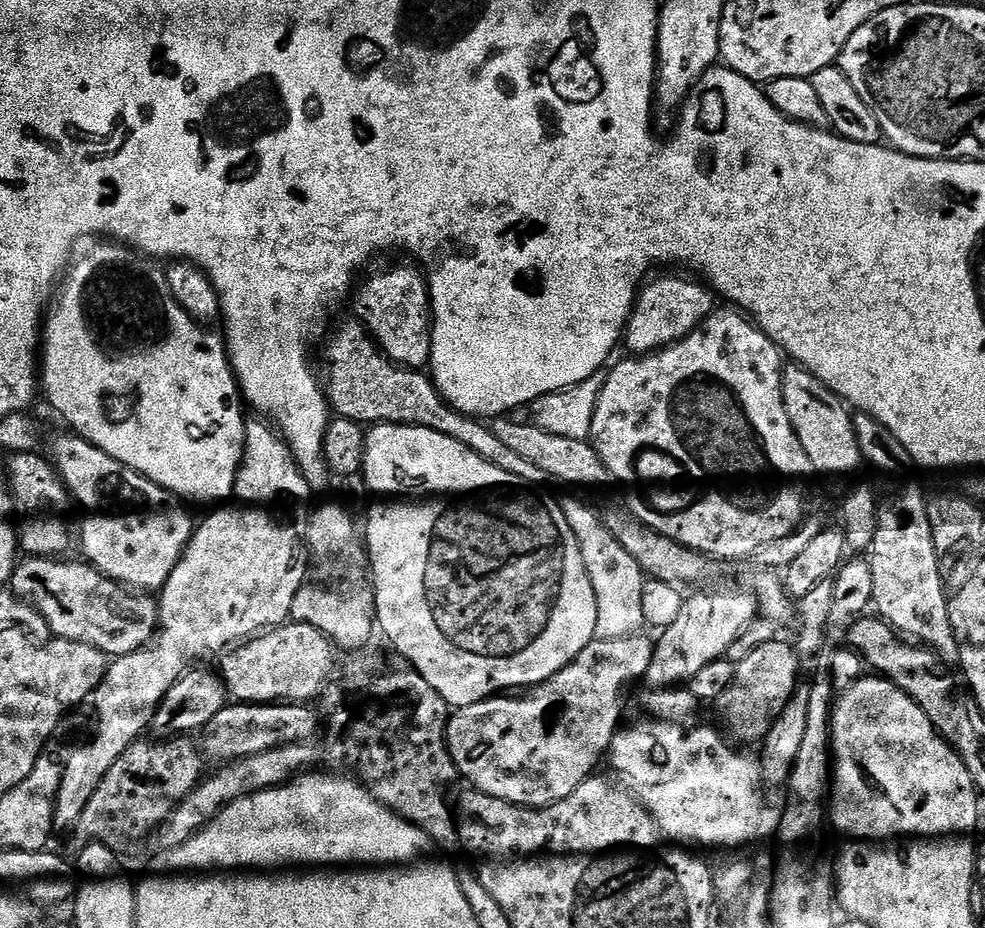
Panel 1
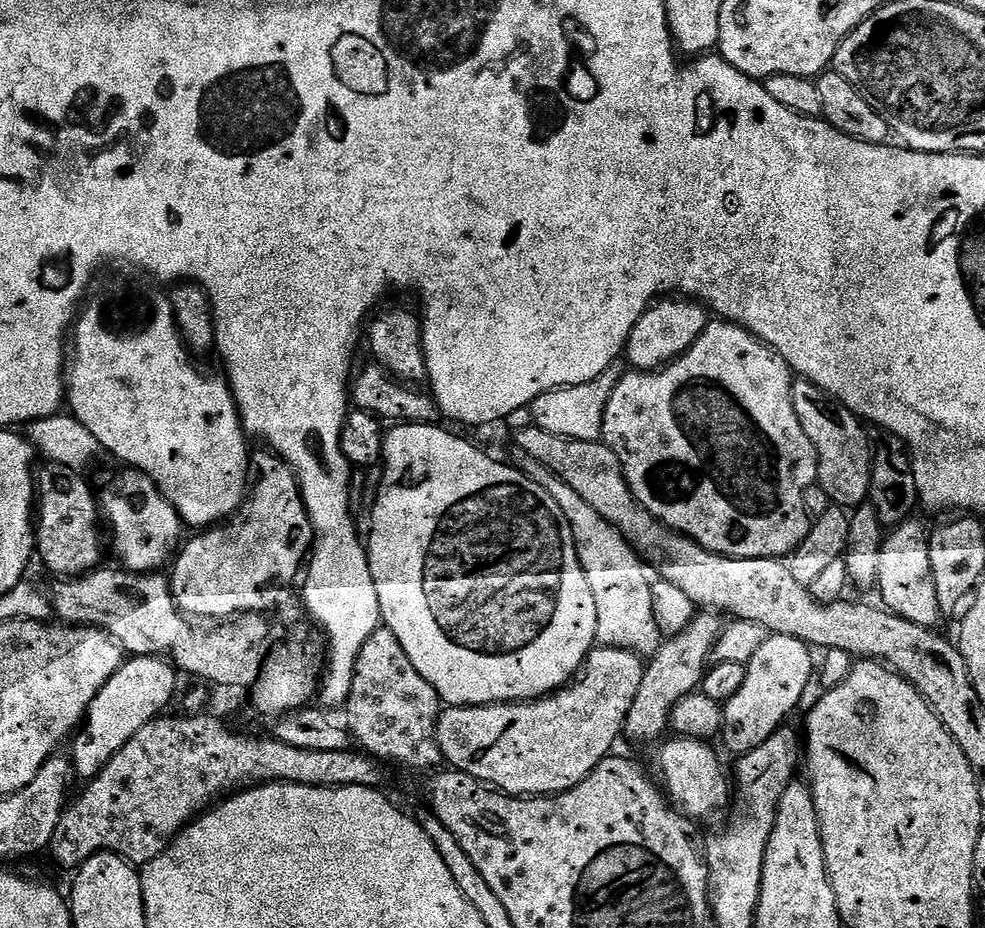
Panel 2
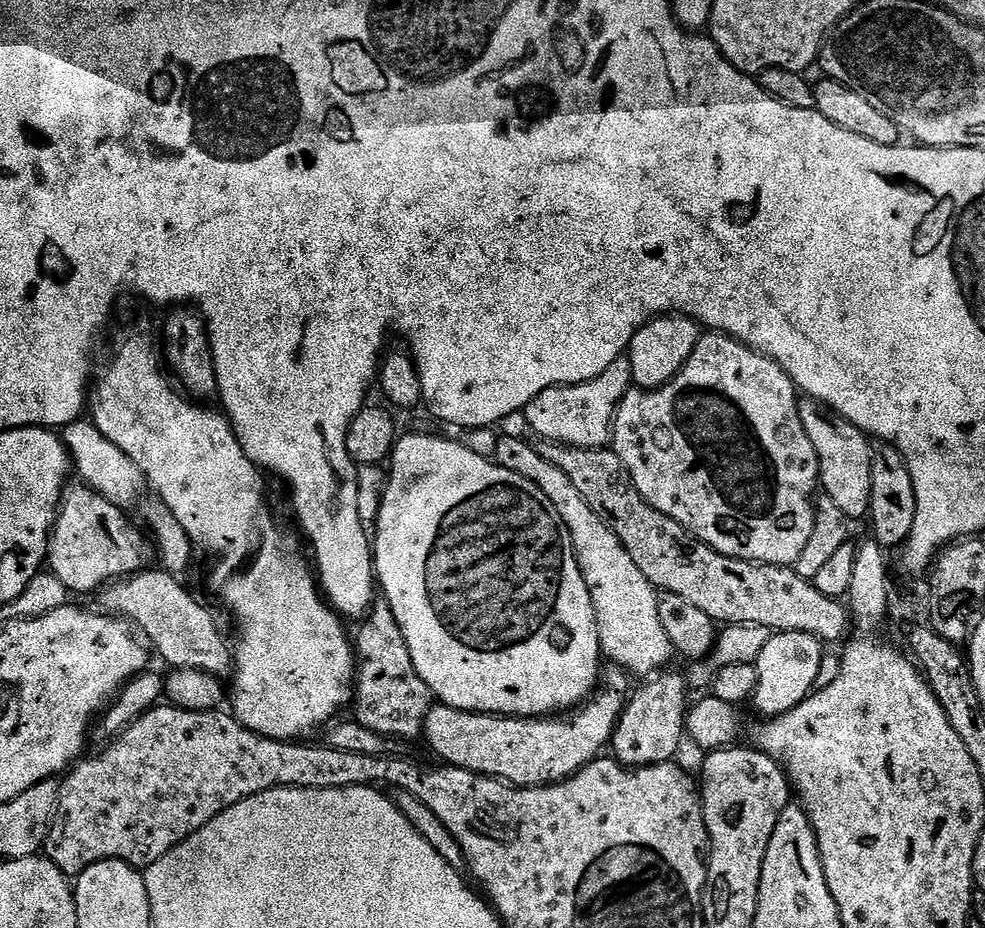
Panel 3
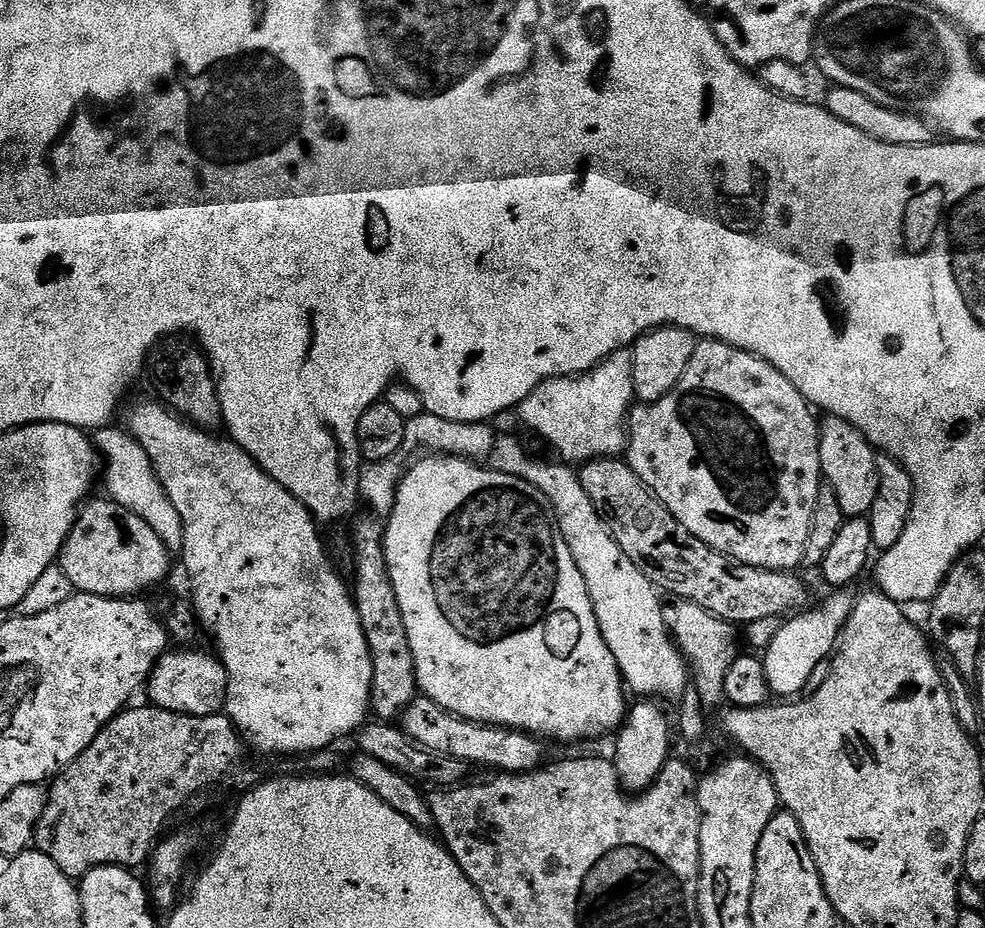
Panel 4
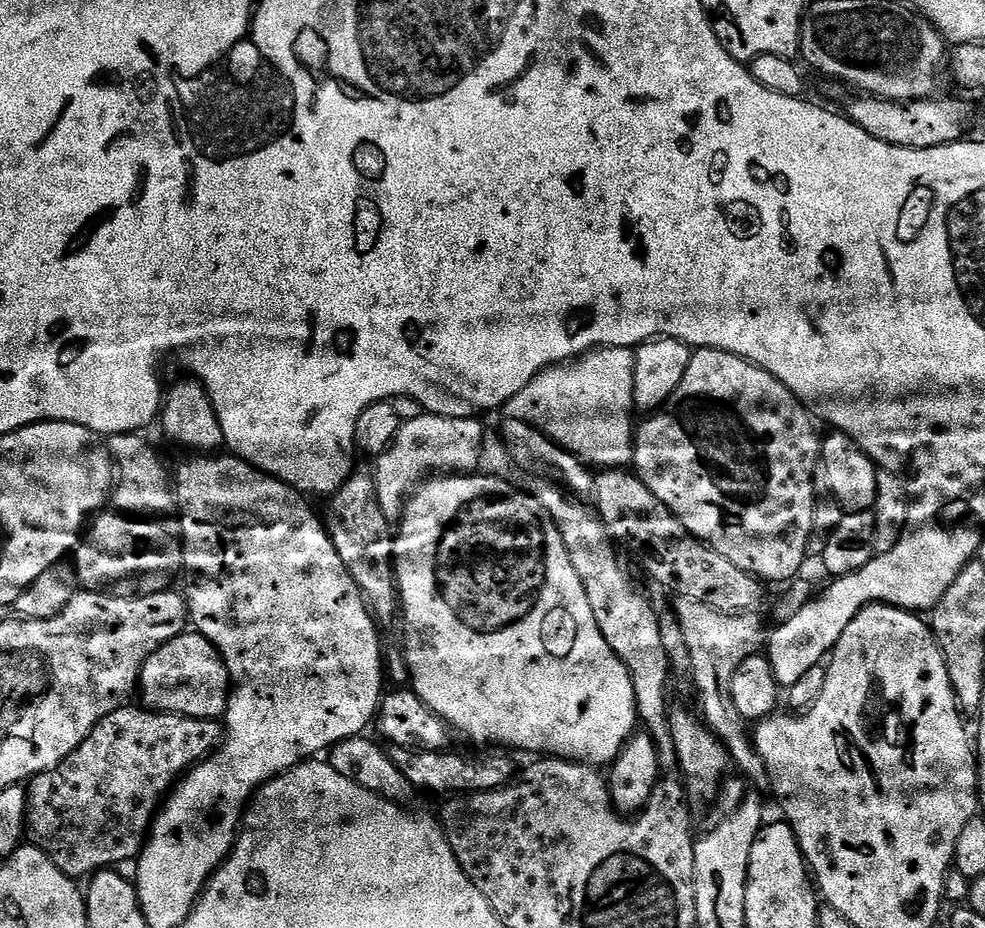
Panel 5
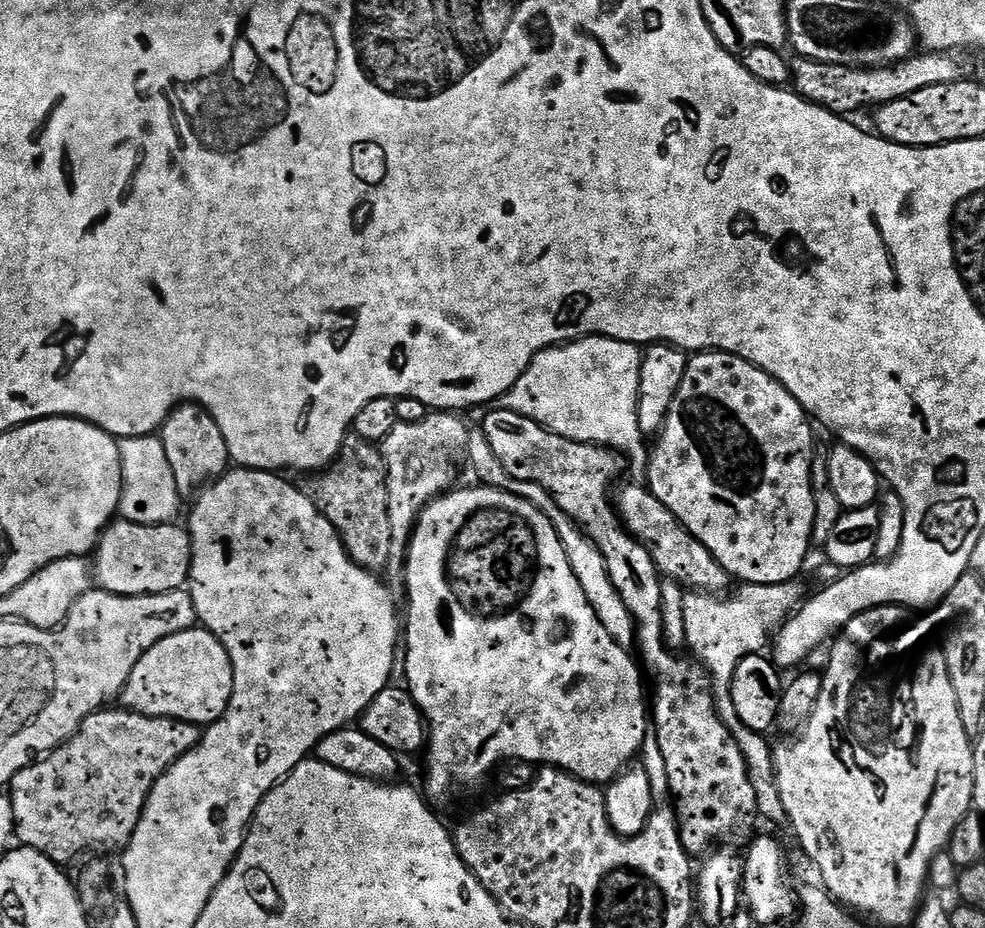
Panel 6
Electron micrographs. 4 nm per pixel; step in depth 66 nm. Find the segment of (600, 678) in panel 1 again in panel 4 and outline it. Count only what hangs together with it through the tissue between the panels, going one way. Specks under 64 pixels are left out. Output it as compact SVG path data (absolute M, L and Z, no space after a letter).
M418 696L411 706L405 708L401 725L407 736L414 738L420 745L434 750L439 756L448 756L464 762L486 764L508 774L528 772L541 763L541 744L534 736L517 729L497 728L495 725L474 723L463 719L438 706L432 699Z

